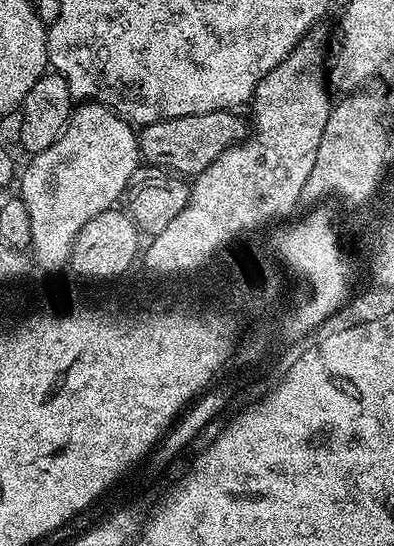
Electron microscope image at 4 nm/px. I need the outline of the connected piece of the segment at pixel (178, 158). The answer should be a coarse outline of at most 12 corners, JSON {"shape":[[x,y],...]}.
{"shape":[[231,110],[140,127],[142,159],[202,174],[245,141]]}

